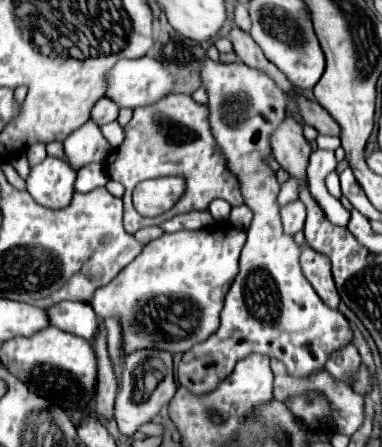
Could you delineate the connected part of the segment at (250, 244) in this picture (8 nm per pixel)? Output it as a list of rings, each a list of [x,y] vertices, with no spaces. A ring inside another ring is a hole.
[[[206,60],[202,66],[202,86],[210,98],[212,134],[232,172],[242,182],[242,196],[246,206],[252,208],[254,220],[242,248],[240,272],[226,294],[220,328],[182,356],[178,382],[194,394],[210,394],[230,376],[236,362],[252,352],[282,360],[292,378],[310,378],[324,370],[332,354],[352,344],[354,334],[350,322],[338,310],[330,310],[308,284],[298,264],[300,246],[292,236],[282,232],[276,204],[280,184],[274,172],[264,164],[264,156],[270,152],[268,136],[284,120],[288,96],[260,70],[248,68],[246,64],[222,64],[212,60]]]

